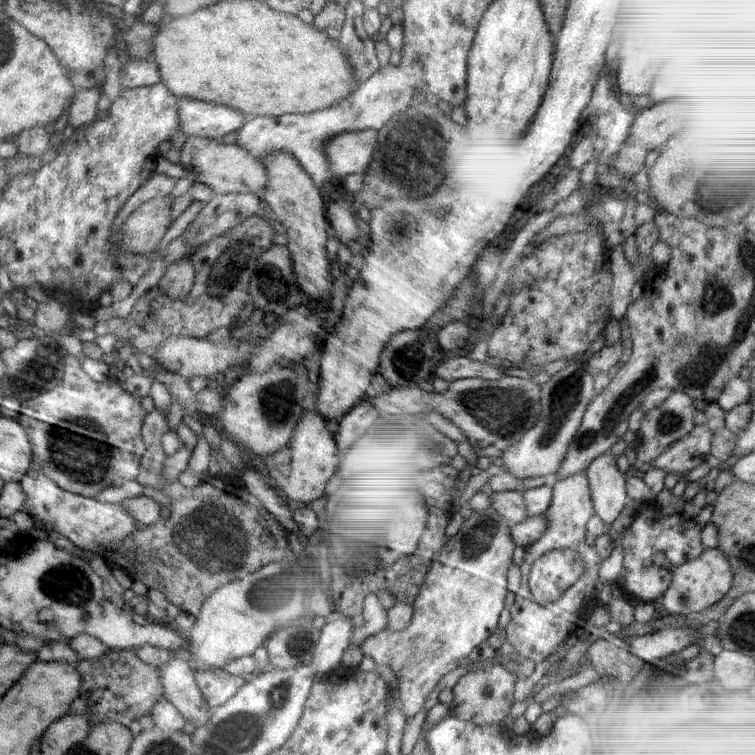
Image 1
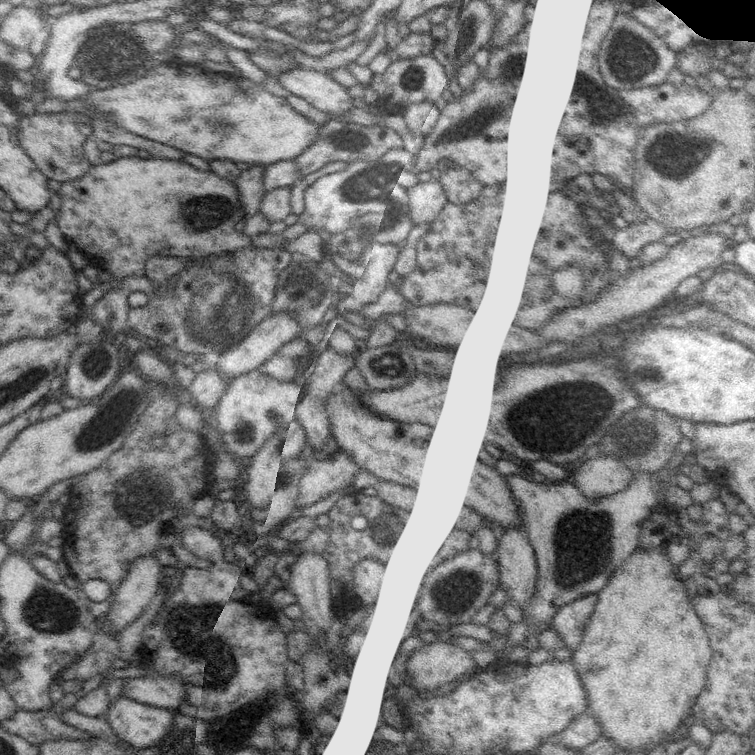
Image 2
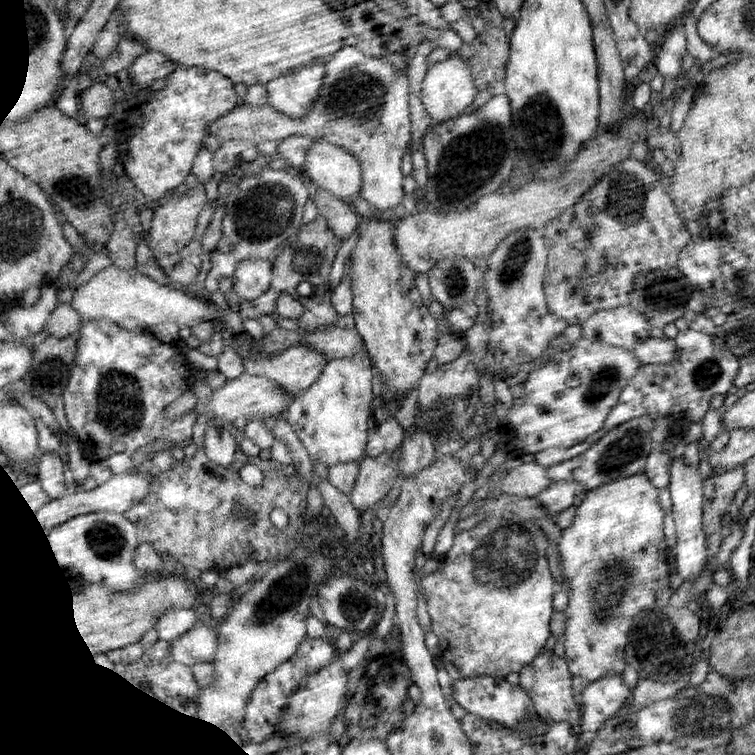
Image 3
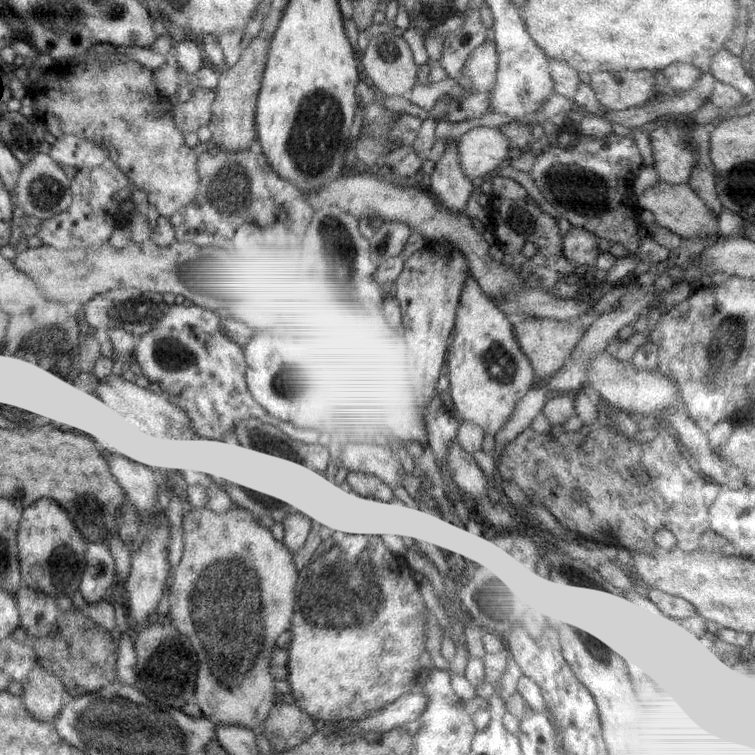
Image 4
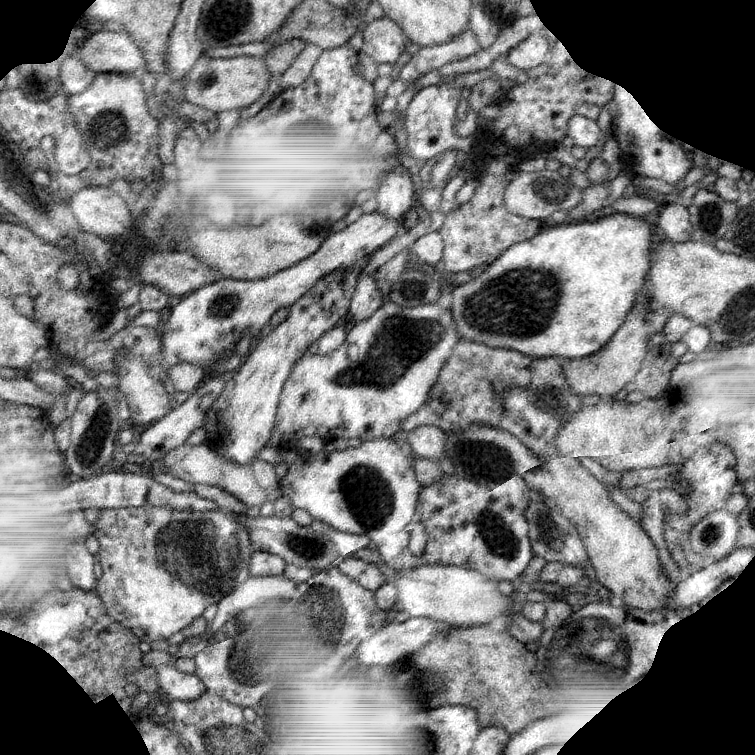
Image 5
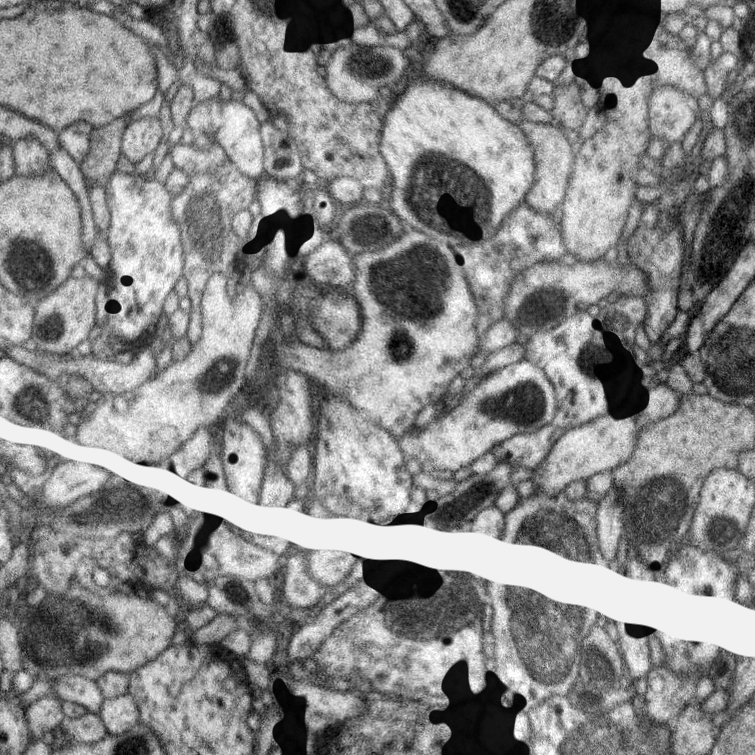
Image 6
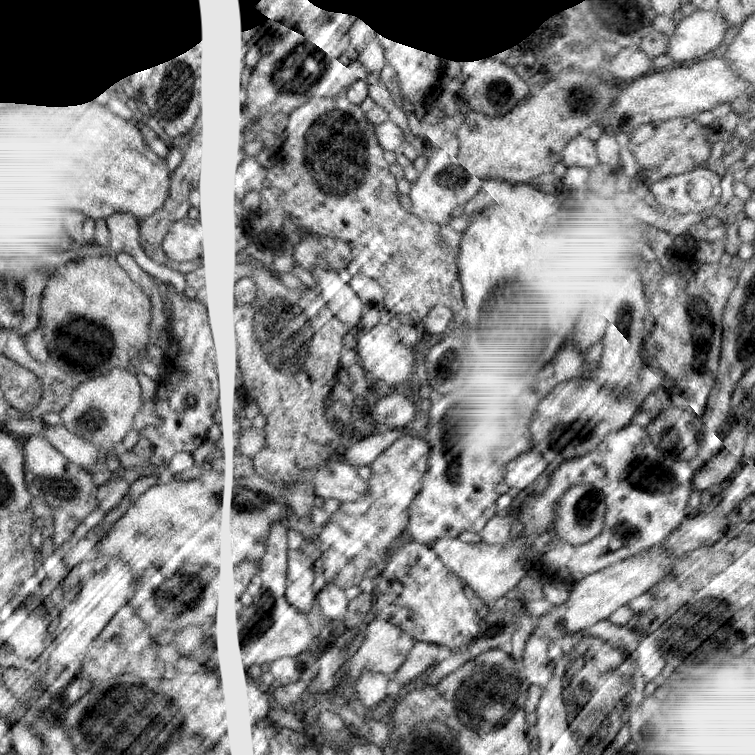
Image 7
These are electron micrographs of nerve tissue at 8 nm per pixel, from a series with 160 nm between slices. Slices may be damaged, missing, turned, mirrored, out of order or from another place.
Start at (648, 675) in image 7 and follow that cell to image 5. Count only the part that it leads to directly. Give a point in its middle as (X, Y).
(392, 642)

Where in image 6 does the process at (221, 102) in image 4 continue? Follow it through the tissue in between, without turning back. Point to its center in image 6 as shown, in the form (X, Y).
(554, 165)

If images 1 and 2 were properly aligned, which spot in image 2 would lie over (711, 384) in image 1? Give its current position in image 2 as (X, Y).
(455, 72)

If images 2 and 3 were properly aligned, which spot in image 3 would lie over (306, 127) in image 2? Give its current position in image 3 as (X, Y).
(642, 466)

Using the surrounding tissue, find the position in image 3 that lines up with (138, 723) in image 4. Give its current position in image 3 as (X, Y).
(683, 710)

